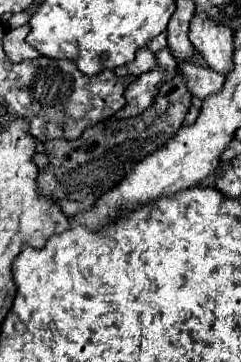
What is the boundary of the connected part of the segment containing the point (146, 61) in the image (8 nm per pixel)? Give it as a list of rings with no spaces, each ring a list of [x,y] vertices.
[[[142,47],[142,49],[136,51],[136,57],[134,57],[134,61],[130,65],[118,67],[114,73],[118,77],[124,77],[124,75],[142,75],[142,73],[150,71],[152,67],[156,67],[156,57],[154,57],[154,53],[150,49]]]

